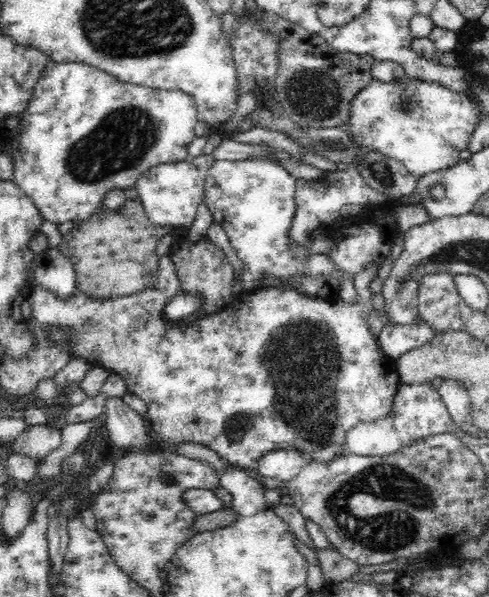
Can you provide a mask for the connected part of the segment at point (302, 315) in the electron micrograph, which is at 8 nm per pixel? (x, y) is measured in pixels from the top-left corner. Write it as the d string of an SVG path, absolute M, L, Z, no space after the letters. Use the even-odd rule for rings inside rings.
M170 255L161 257L158 263L157 285L135 294L115 297L115 299L93 299L83 291L77 291L77 295L73 295L69 299L59 299L47 288L33 284L27 301L32 309L31 321L64 329L68 333L70 351L75 356L89 360L93 366L103 366L105 369L118 373L125 380L127 391L147 403L146 419L151 423L151 429L159 435L163 445L176 448L177 445L180 446L181 443L189 443L189 441L200 443L213 450L219 458L227 460L229 464L239 465L241 469L252 471L261 477L259 470L257 470L257 461L263 458L267 452L279 449L297 450L309 462L315 460L319 463L329 463L329 461L337 459L337 456L345 454L343 449L345 436L352 427L355 427L357 423L383 419L391 411L397 388L401 385L396 358L387 355L381 349L378 338L373 336L371 329L367 326L369 325L367 317L369 317L372 309L372 293L369 286L373 279L378 279L378 267L375 264L368 264L353 277L356 287L356 304L345 303L340 297L335 301L328 301L319 298L305 298L301 292L295 292L291 289L259 288L235 296L226 307L211 312L211 315L203 315L189 325L180 325L178 320L167 319L164 316L165 305L177 295L180 286L175 264L173 264Z

